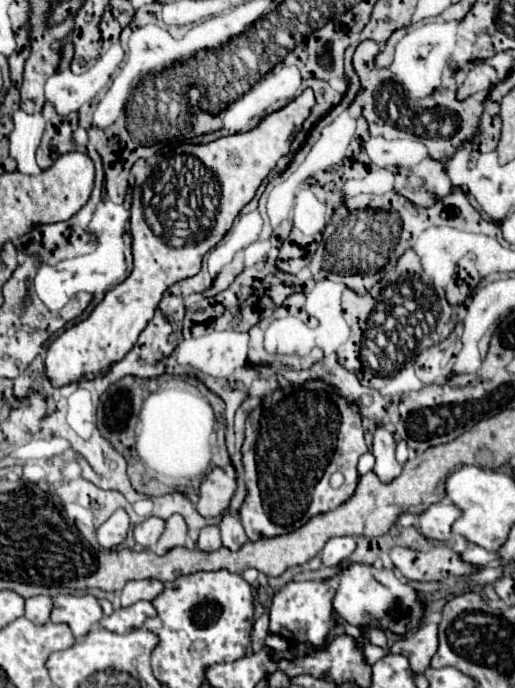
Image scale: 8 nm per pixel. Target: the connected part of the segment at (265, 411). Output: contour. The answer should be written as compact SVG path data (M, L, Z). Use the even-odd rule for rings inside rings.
M310 380L302 386L278 388L276 392L264 396L260 406L254 408L246 420L246 438L242 446L248 494L240 510L242 512L240 520L248 538L258 540L262 536L288 534L300 528L302 524L306 524L312 516L338 508L354 494L360 478L356 464L358 464L358 458L366 452L368 452L368 446L364 442L360 412L354 410L336 392L332 384L326 384L324 388L314 388L314 380ZM334 472L344 474L344 484L338 490L330 486L330 476Z

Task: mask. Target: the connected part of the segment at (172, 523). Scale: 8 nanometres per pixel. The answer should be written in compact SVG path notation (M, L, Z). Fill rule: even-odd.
M174 514L166 520L166 530L156 542L156 554L162 556L176 546L184 546L184 540L186 540L186 522L180 514Z

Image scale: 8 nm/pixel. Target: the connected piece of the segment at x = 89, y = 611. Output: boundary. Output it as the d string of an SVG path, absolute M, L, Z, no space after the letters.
M58 594L54 598L54 610L52 610L52 622L66 622L76 638L82 638L88 634L98 620L104 616L98 600L88 596L64 596Z

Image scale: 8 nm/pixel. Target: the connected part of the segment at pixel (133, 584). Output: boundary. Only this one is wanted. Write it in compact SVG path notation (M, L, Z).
M146 578L146 580L130 580L124 588L122 588L122 606L130 606L138 600L154 600L160 592L164 590L164 584L160 580L154 578Z

